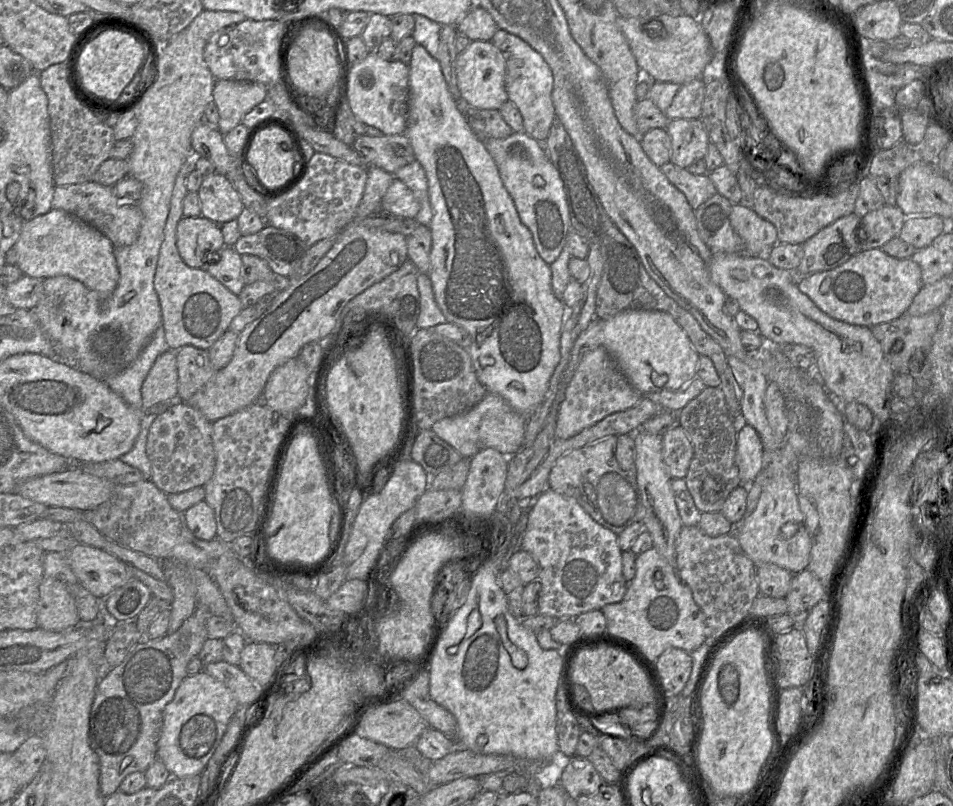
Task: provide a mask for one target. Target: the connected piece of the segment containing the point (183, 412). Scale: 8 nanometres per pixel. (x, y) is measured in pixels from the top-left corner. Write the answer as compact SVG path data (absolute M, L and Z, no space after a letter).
M178 403L158 415L149 430L146 454L151 463L151 481L167 494L204 486L214 475L216 456L213 423L188 403Z

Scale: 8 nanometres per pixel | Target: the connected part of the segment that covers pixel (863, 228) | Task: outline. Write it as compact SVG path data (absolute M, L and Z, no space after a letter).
M885 204L868 212L857 228L859 250L881 248L889 240L898 237L906 216L898 206Z

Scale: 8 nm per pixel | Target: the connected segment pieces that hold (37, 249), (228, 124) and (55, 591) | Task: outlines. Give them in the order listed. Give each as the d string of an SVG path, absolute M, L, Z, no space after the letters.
M51 209L48 213L24 223L19 238L12 247L17 252L15 265L23 272L23 275L38 279L69 276L96 291L101 298L108 298L117 287L120 275L113 243L98 229L62 209Z
M216 80L213 100L219 111L217 129L225 135L238 124L252 108L268 97L268 86L237 80Z
M44 578L39 587L38 628L60 632L80 623L75 601L67 590L66 583L54 578Z

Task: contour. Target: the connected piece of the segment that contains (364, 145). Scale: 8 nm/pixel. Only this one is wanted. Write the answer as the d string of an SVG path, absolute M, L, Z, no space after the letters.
M405 133L380 137L363 134L355 139L352 147L366 159L367 165L374 165L390 174L415 160Z

